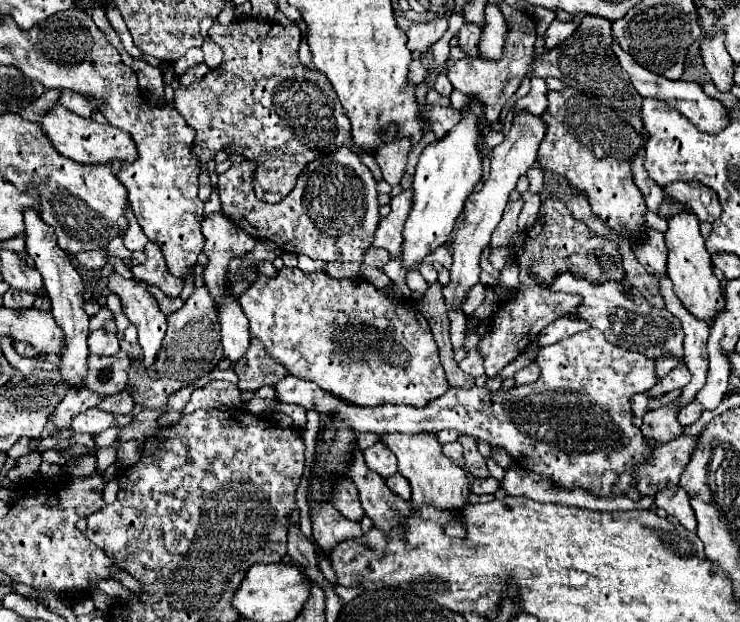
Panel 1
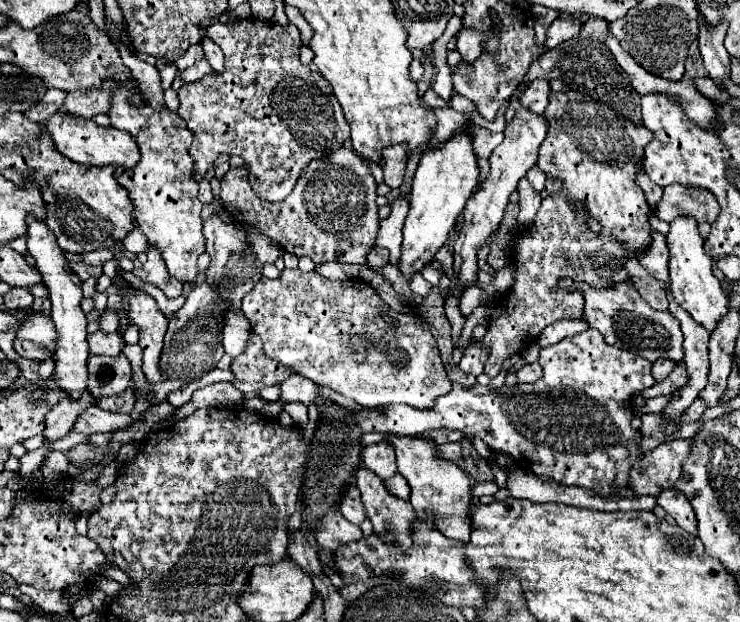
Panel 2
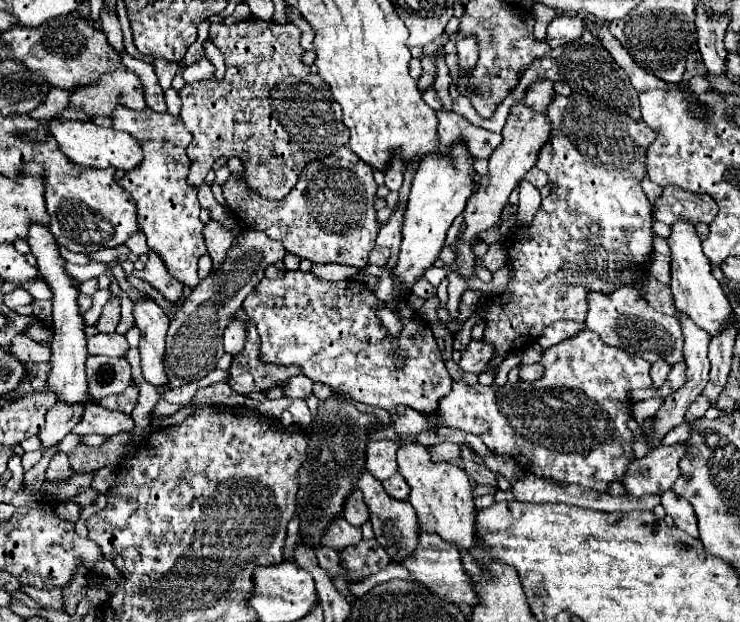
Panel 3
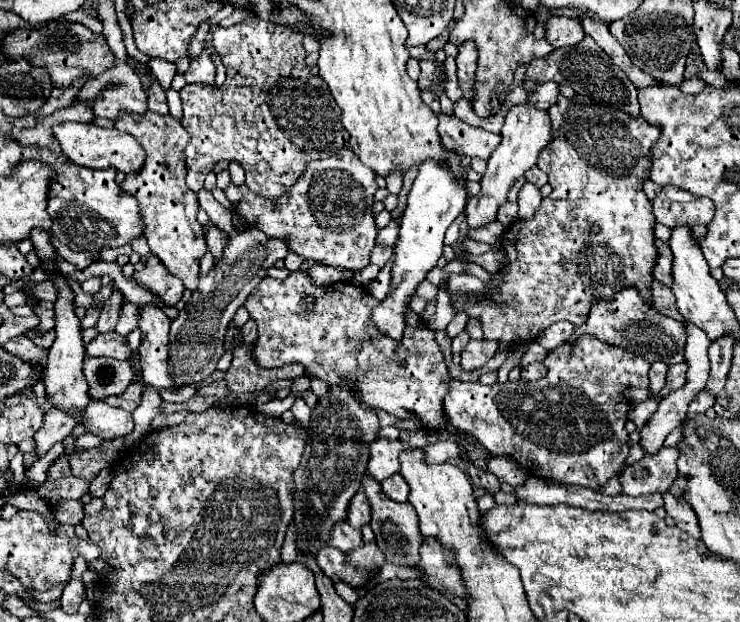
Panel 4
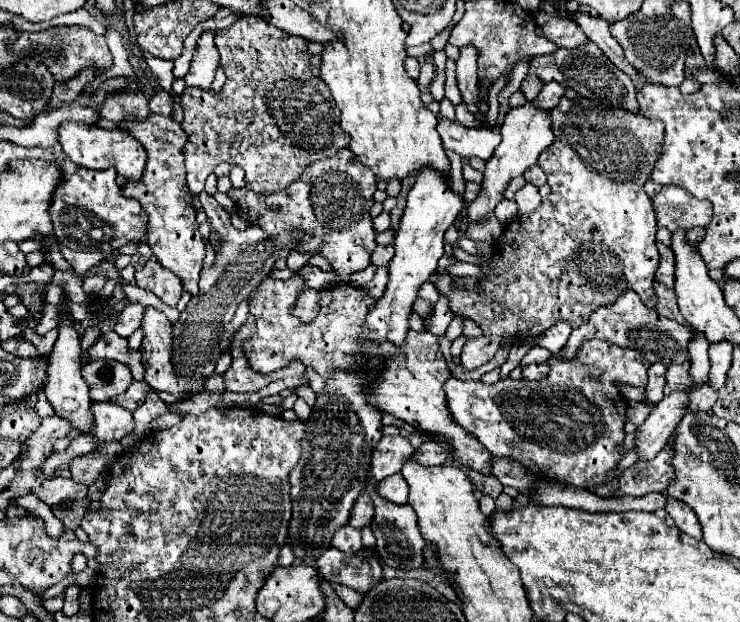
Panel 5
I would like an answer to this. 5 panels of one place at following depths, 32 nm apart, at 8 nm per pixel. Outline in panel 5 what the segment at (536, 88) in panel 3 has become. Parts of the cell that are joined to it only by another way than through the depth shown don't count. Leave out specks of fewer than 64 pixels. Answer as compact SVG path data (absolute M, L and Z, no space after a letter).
M548 82L542 86L542 90L538 92L538 96L534 98L536 106L542 108L542 110L550 110L558 104L560 96L564 96L564 84L558 84L558 82Z

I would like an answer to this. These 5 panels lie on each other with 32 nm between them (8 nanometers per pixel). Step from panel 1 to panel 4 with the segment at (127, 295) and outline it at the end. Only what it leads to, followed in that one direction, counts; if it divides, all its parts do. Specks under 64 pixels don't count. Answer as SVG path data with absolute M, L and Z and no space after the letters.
M144 304L138 312L138 328L142 330L140 366L142 380L158 390L176 388L168 374L168 328L170 318L156 304Z

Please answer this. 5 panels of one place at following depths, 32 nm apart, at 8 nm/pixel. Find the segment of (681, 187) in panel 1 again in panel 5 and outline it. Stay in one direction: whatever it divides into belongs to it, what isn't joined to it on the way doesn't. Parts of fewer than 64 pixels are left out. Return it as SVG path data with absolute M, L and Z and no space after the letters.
M664 186L654 202L654 212L658 226L668 228L670 232L678 228L706 226L712 220L712 204L708 200L698 200L678 186Z

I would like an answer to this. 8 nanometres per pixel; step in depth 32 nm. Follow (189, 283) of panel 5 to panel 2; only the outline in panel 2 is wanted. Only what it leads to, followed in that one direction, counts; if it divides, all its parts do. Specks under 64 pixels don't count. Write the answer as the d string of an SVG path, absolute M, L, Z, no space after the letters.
M116 84L112 90L108 118L114 128L126 130L136 138L142 158L134 168L124 168L118 182L128 190L134 204L134 218L148 242L160 250L168 272L182 282L196 282L196 258L204 252L204 236L200 216L202 204L198 200L198 182L194 178L194 158L188 154L194 134L186 128L178 112L168 108L154 110L148 104L134 106L128 102L128 96L128 88Z

